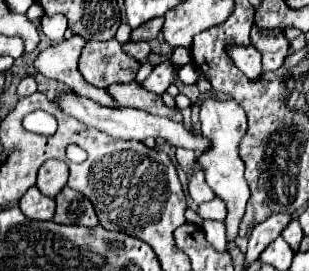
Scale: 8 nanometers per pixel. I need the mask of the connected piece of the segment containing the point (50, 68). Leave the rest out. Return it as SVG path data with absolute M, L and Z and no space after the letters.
M73 36L71 40L63 40L59 44L53 44L45 50L41 50L35 58L35 70L47 78L55 78L63 84L67 84L71 90L77 90L77 94L91 98L95 102L101 102L103 106L115 106L113 98L107 94L107 90L89 86L85 78L81 78L81 72L77 68L77 58L81 54L81 46L85 40L79 36Z

